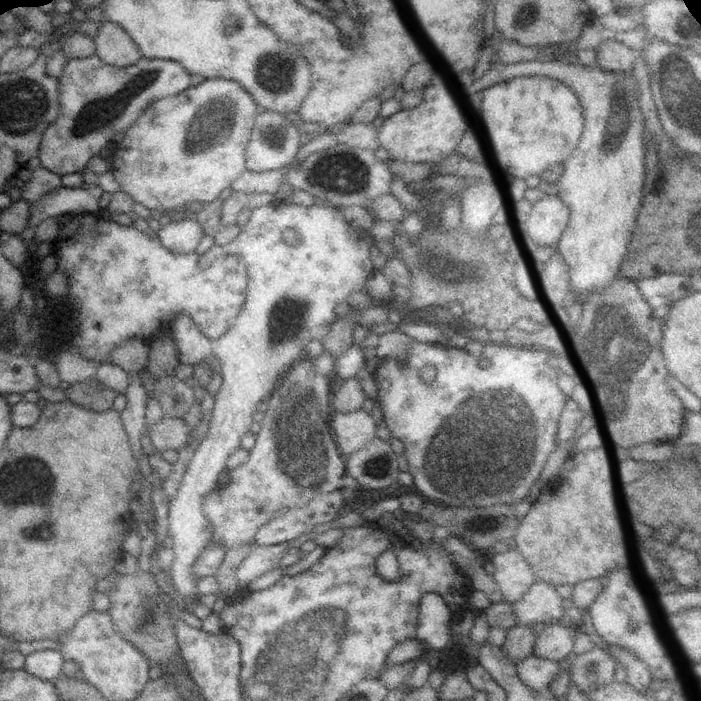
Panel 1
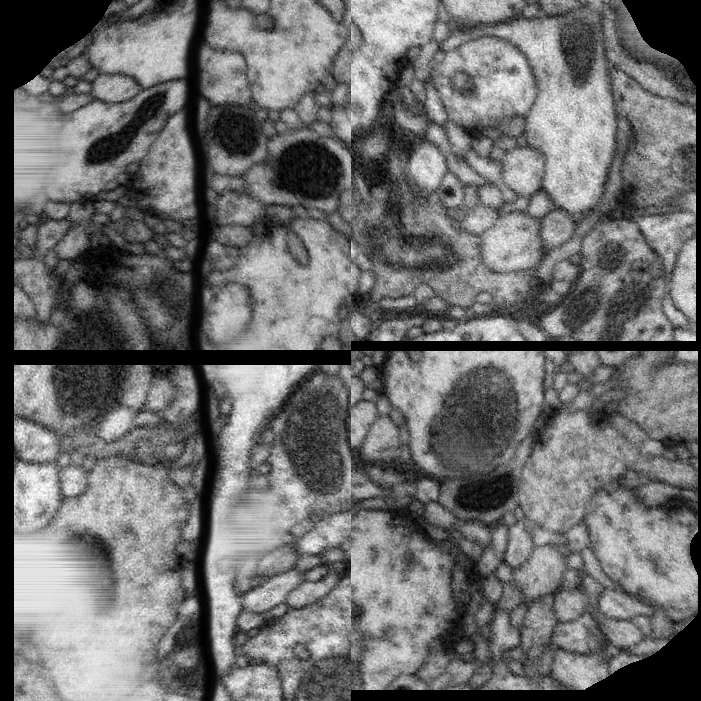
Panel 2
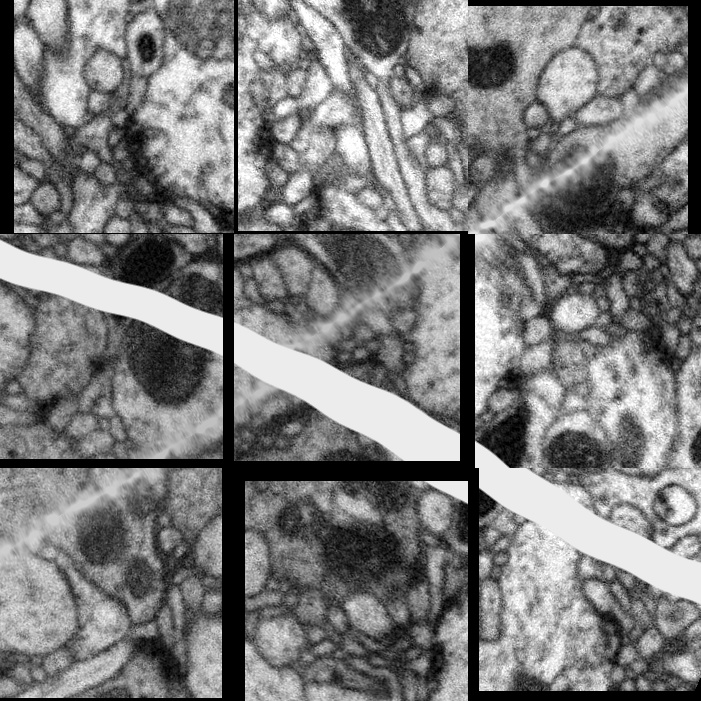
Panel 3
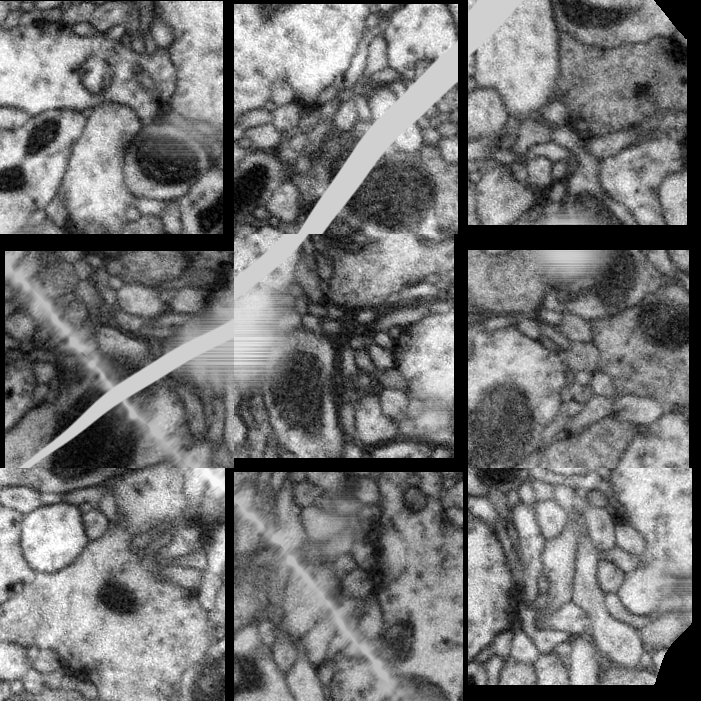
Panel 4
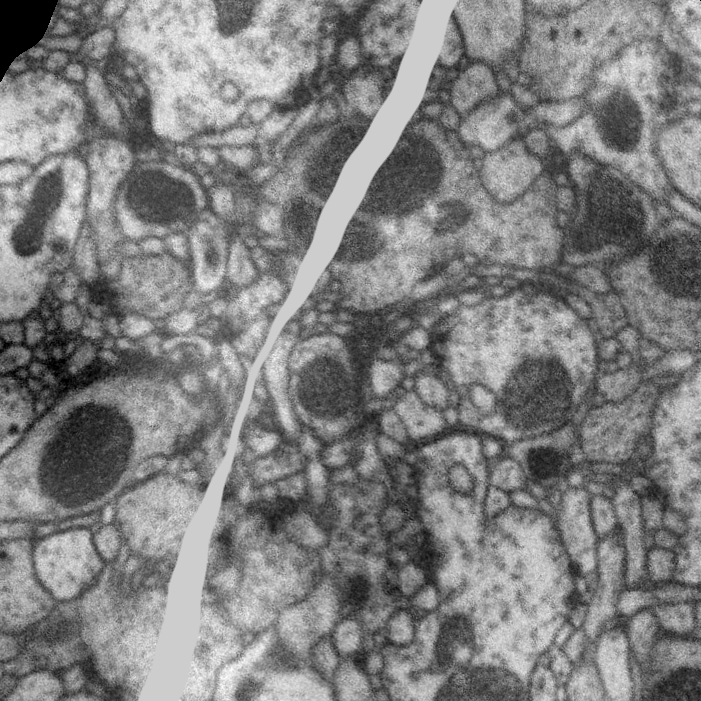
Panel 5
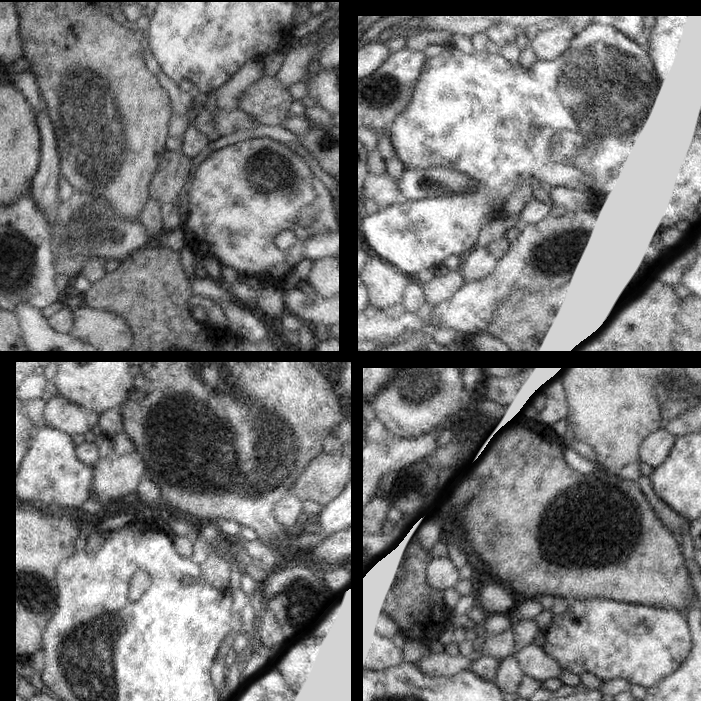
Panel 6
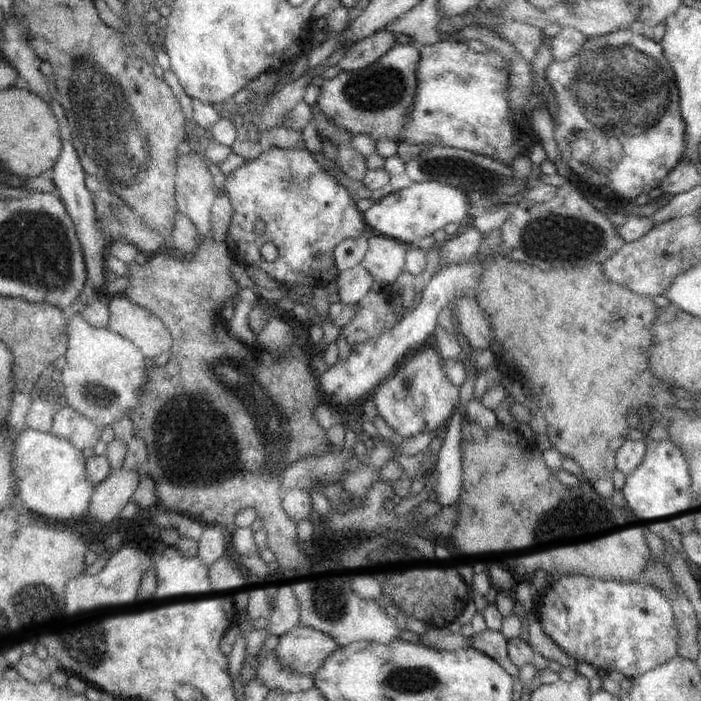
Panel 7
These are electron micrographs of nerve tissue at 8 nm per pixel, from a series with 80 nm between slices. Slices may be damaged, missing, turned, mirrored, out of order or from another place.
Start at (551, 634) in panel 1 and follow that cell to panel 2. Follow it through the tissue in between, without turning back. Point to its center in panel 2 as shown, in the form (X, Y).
(568, 605)

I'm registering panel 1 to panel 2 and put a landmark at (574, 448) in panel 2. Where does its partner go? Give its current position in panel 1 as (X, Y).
(595, 506)

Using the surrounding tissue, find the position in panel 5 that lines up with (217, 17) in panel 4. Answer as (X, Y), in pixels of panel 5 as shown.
(182, 42)

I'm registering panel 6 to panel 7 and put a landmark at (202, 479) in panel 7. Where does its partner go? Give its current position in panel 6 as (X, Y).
(195, 487)

